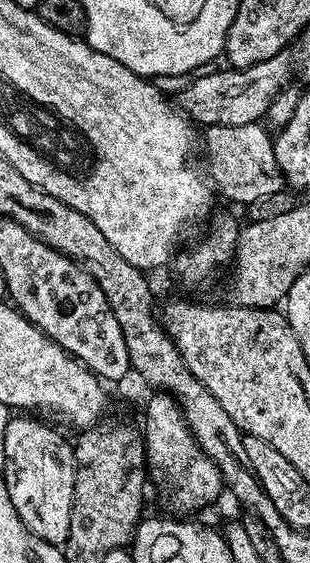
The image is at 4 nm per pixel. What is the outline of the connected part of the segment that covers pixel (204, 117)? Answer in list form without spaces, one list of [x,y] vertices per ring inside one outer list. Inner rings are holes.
[[[280,55],[243,69],[229,66],[226,67],[226,72],[206,71],[204,74],[194,75],[188,81],[190,84],[178,94],[177,100],[175,96],[176,107],[184,112],[194,125],[205,128],[247,126],[264,121],[275,96],[290,83],[289,71],[292,70],[293,64],[285,59],[284,55]]]

